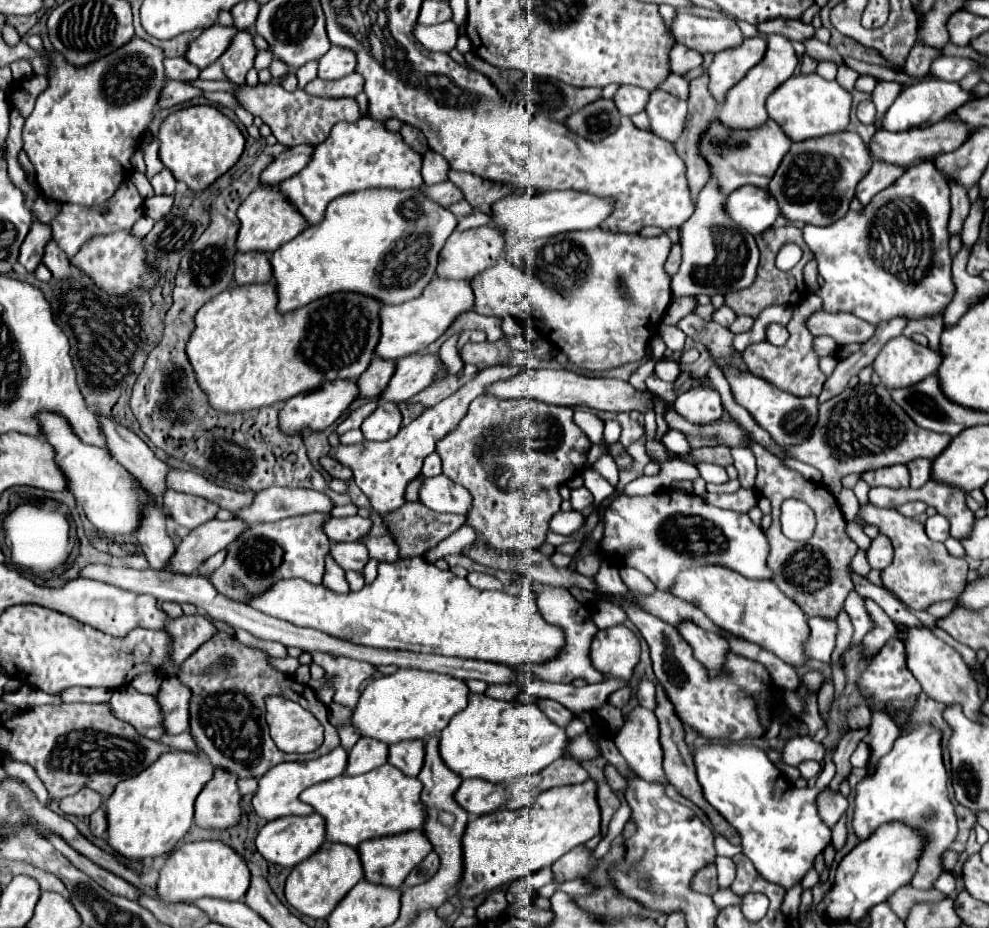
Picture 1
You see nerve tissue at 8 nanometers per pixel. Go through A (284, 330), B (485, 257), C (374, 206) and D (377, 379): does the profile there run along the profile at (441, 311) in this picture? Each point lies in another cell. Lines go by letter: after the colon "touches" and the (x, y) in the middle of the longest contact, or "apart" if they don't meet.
A: touches (379, 330)
B: touches (452, 279)
C: touches (411, 298)
D: touches (383, 358)

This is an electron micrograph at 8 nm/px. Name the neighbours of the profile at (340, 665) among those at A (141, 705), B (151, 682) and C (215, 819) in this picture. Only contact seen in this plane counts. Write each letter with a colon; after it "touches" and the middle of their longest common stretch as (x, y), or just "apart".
A: apart
B: apart
C: apart

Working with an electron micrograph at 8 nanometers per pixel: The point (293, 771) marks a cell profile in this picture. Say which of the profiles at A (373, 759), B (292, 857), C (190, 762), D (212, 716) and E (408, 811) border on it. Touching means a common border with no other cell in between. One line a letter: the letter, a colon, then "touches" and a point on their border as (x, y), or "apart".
A: touches (346, 762)
B: touches (289, 816)
C: apart
D: touches (297, 760)
E: touches (311, 786)

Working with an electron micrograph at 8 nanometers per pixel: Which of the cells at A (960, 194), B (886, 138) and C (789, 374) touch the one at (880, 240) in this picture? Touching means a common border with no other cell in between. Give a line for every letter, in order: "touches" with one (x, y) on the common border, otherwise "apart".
A: touches (950, 207)
B: touches (919, 162)
C: touches (821, 299)

